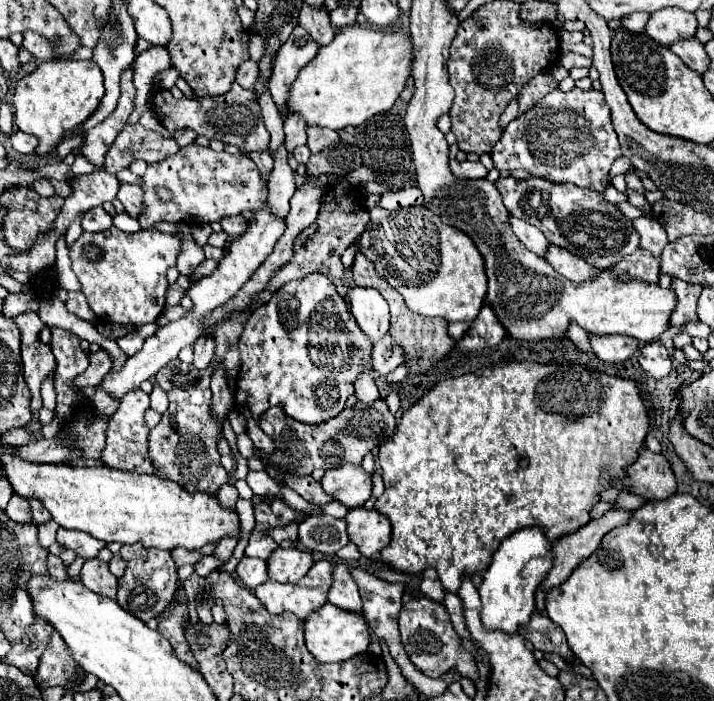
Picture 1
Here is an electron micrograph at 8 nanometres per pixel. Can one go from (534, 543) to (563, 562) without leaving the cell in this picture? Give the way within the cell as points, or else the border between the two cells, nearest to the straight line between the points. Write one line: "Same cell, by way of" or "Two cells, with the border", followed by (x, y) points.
Two cells, with the border (536, 610), (536, 590), (545, 581), (553, 566), (551, 543)

